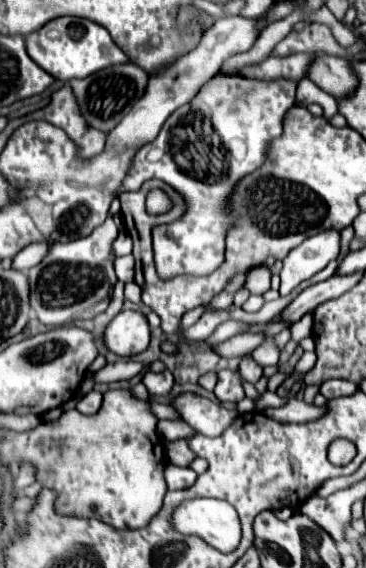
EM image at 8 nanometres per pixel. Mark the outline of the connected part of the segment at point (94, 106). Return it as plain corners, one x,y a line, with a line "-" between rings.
121,64
121,66
105,68
101,72
87,76
87,78
81,78
81,80
69,80
67,84
71,86
71,90
75,94
79,112
83,114
85,122
91,128
99,128
101,132
107,134
131,110
131,106
137,102
137,98
143,96
145,88
147,88
147,80
149,80
149,74
145,70
141,70
139,66

